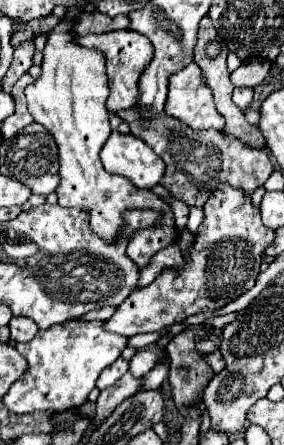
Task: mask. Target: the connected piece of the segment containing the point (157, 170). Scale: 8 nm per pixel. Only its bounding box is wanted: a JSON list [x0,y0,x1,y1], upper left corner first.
[101,130,165,188]

